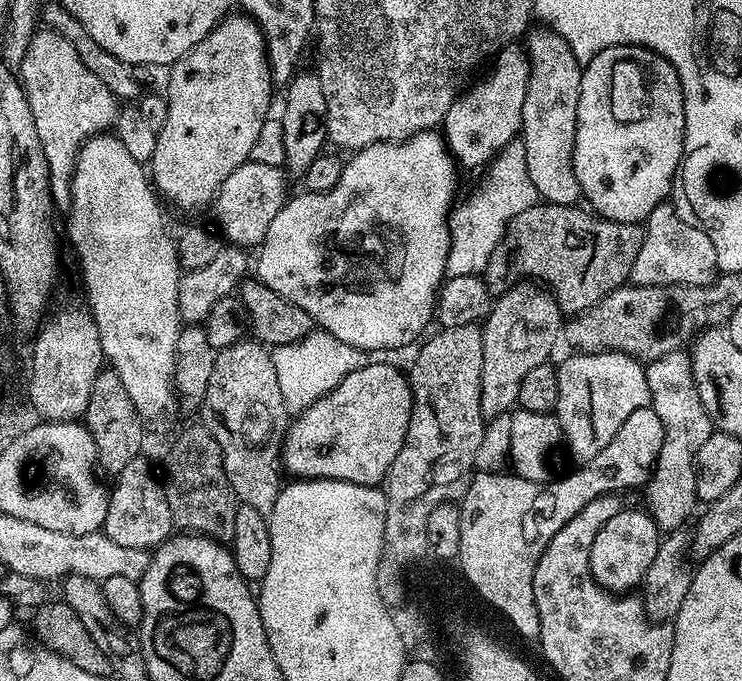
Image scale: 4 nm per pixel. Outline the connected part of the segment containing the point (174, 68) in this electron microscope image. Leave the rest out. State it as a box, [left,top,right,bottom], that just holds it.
[150,14,274,212]

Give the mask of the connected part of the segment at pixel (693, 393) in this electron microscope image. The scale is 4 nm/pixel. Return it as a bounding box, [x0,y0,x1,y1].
[642,350,714,530]

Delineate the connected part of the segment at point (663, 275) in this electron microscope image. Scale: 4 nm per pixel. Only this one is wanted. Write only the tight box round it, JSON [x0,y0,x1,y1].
[631,202,718,287]

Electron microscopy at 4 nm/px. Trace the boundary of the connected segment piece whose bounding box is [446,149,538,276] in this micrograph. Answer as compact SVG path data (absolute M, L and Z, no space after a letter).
M502 149L483 169L482 175L480 185L473 190L468 202L451 213L452 238L446 258L448 276L480 276L486 270L486 262L490 262L490 254L494 254L494 246L502 242L510 222L538 203L534 182L530 182L530 173L526 170L526 150L506 152Z

